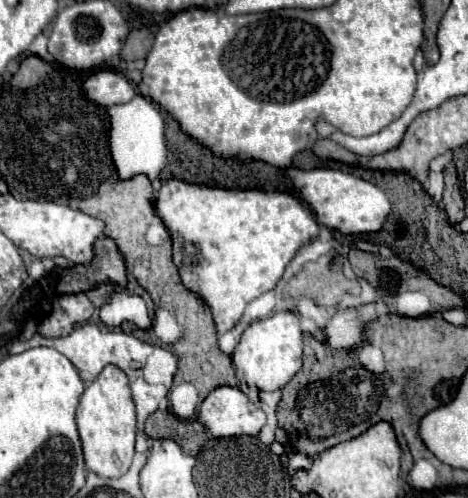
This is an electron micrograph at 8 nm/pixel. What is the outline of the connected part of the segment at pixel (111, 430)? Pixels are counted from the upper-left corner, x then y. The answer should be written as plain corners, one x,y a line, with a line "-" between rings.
105,366
103,372
85,388
77,406
77,428
83,442
85,466
103,478
123,476
135,454
135,404
127,374
117,366

